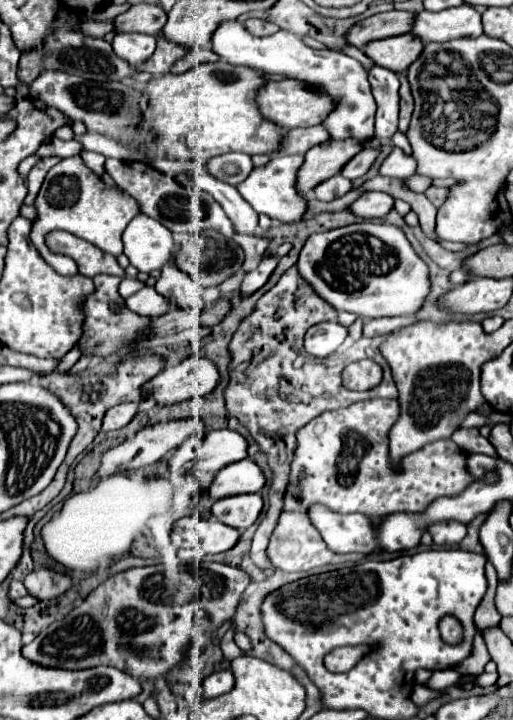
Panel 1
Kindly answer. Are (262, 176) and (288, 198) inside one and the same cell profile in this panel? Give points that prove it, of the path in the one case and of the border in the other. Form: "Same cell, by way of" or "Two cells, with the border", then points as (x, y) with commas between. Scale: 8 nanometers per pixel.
Same cell, by way of (277, 184)

